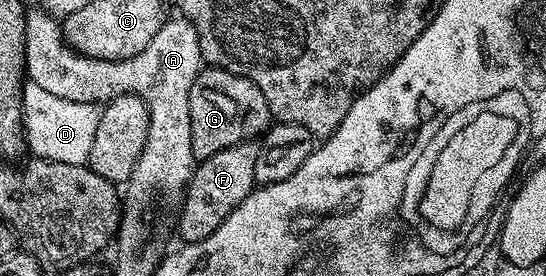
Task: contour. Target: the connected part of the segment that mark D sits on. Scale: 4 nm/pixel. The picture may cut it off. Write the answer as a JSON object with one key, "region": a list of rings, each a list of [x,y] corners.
{"region":[[[28,82],[24,85],[24,142],[27,151],[33,157],[50,162],[70,162],[87,164],[90,158],[90,146],[94,143],[94,134],[98,130],[101,105],[86,102],[70,102],[66,98],[57,98],[42,90],[42,86]]]}

